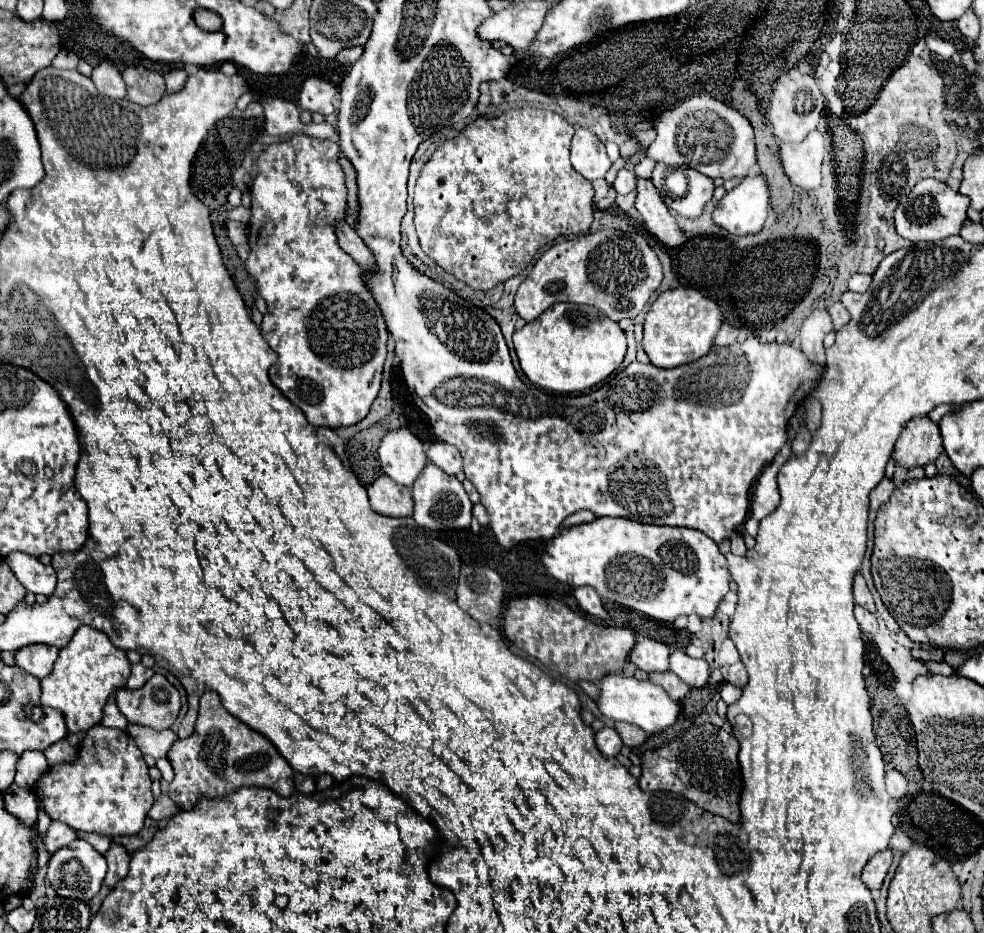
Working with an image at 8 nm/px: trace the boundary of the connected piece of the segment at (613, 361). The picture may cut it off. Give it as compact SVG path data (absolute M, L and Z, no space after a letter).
M555 304L537 320L527 322L513 334L515 352L525 376L539 388L571 394L585 392L607 378L621 362L627 350L625 334L617 322L597 308L579 304Z

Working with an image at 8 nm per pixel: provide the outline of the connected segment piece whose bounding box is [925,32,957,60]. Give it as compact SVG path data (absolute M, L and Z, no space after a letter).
M933 32L926 34L925 41L931 52L940 55L945 60L949 60L957 51L953 44L941 39Z

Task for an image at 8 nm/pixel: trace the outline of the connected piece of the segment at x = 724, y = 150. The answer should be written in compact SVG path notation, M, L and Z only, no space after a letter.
M699 94L677 102L671 110L663 112L655 124L657 138L647 148L647 156L665 162L669 166L687 166L709 178L745 178L749 170L757 164L755 132L751 122L739 114L735 108L711 98L709 94Z

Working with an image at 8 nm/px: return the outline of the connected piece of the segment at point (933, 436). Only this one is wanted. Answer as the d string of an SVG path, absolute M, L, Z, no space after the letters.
M927 416L915 418L907 424L901 432L895 448L893 448L893 462L903 468L911 466L925 466L935 462L943 452L939 426L933 424Z

